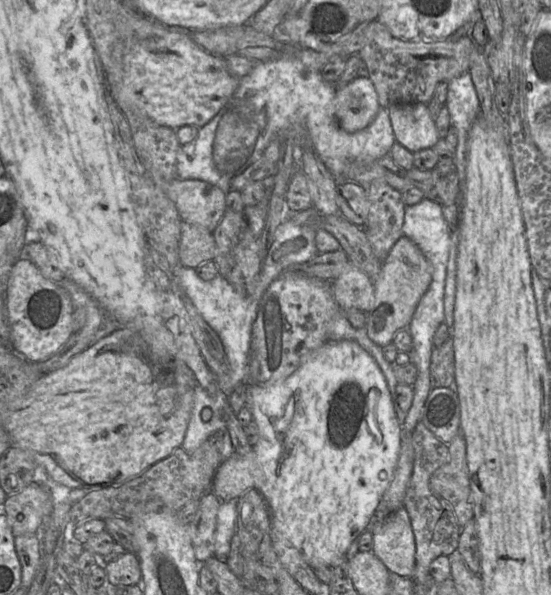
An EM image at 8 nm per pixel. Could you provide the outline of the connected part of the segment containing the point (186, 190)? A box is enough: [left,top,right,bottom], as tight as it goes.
[167,179,226,232]

